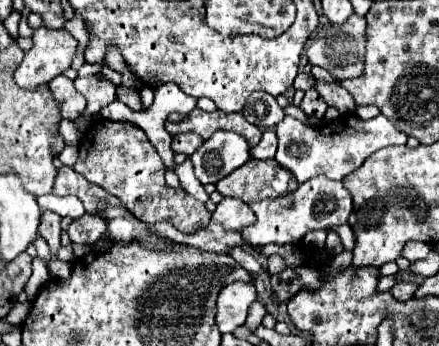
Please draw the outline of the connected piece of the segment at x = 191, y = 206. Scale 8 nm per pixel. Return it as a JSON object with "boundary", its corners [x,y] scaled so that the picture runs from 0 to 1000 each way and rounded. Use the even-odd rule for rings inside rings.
{"boundary":[[[228,347],[210,358],[182,410],[182,451],[164,491],[187,503],[205,532],[219,532],[264,566],[278,595],[287,595],[323,642],[351,647],[378,636],[415,676],[442,676],[478,642],[478,613],[460,584],[433,572],[410,543],[378,538],[374,474],[360,457],[360,439],[342,422],[342,405],[323,387],[319,364],[305,364],[301,353]]]}

